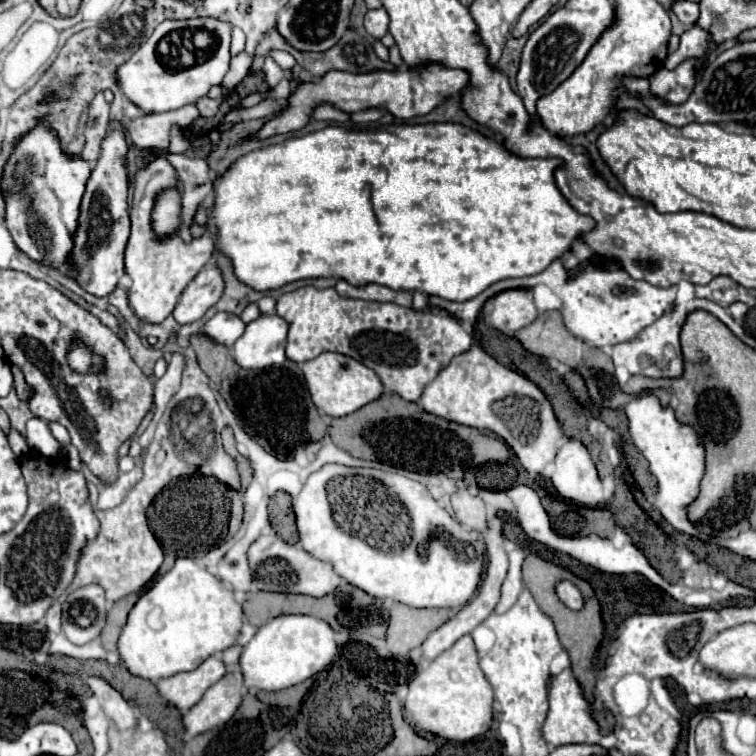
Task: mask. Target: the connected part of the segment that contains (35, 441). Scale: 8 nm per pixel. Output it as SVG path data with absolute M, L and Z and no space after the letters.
M32 417L28 421L28 433L26 433L26 441L28 441L28 447L44 457L56 457L60 451L62 451L62 445L54 439L48 423L44 419L38 419L38 417Z

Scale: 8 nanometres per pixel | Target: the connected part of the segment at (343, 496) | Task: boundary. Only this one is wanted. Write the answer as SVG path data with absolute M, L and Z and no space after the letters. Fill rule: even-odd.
M326 465L324 469L316 471L314 475L308 477L308 481L304 483L300 495L294 497L292 509L296 513L296 525L298 525L302 549L308 551L310 555L314 555L316 559L326 559L328 563L332 563L334 571L338 571L338 575L342 579L346 579L350 585L366 591L372 597L380 597L380 599L390 597L390 599L400 601L408 607L462 607L474 595L474 591L480 583L480 573L482 573L482 565L484 565L484 541L476 541L474 535L472 535L472 539L468 539L468 555L460 555L454 547L450 547L450 541L456 539L456 533L462 533L462 527L434 501L434 497L430 495L430 491L422 483L412 481L408 477L394 475L394 473L384 473L384 471L376 471L376 469L348 469L348 467ZM436 529L444 529L446 533L450 533L450 541L442 541L442 539L434 537Z

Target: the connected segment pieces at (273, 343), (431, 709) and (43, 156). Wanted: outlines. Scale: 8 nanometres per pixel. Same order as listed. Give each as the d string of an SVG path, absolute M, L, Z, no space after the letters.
M260 315L234 343L232 357L242 369L262 371L266 367L278 367L286 361L286 333L288 323L282 317Z
M470 635L460 637L448 651L438 655L428 669L418 673L410 685L404 701L406 721L433 736L448 741L470 741L484 735L492 723L492 687L478 667L478 653Z
M34 127L22 141L18 141L14 153L10 155L2 191L6 199L6 227L20 251L24 251L32 261L44 265L44 259L54 259L62 265L62 273L70 275L68 255L72 251L72 235L78 227L80 201L90 177L90 163L72 159L60 151L56 133Z

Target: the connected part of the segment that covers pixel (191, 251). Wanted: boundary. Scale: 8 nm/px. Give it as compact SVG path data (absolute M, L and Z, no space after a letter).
M162 155L154 161L144 163L134 175L134 199L130 205L132 233L126 245L126 273L132 279L132 287L128 289L128 303L144 323L154 325L162 323L174 311L180 293L194 279L194 275L210 261L214 253L212 231L206 231L202 237L196 237L190 243L184 243L178 235L166 239L158 239L154 235L150 219L154 197L170 187L178 187L178 179L174 167L170 163L162 163Z

